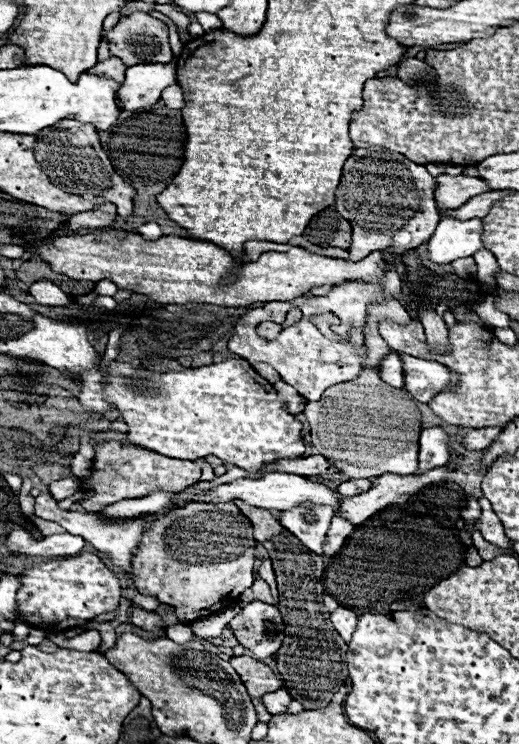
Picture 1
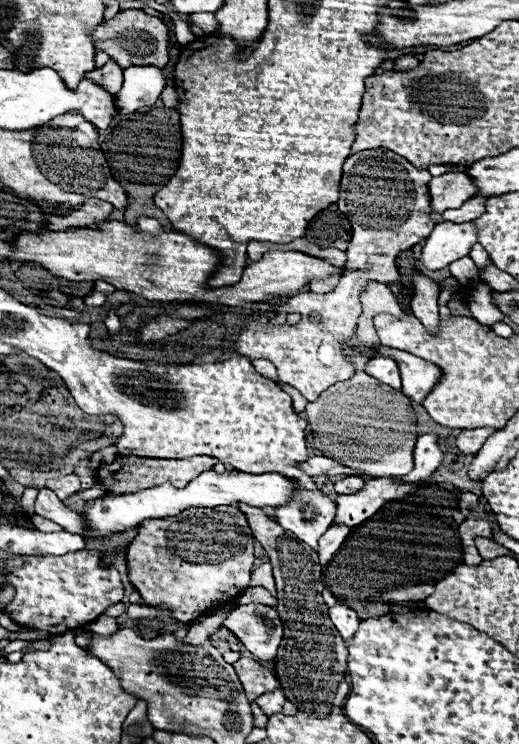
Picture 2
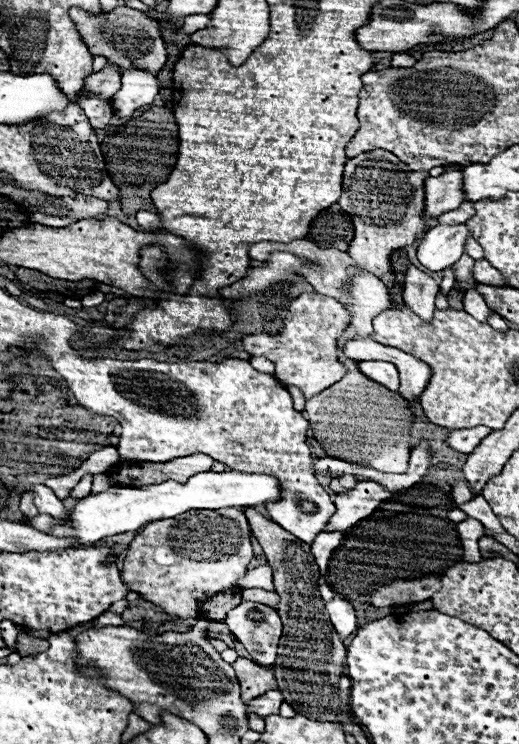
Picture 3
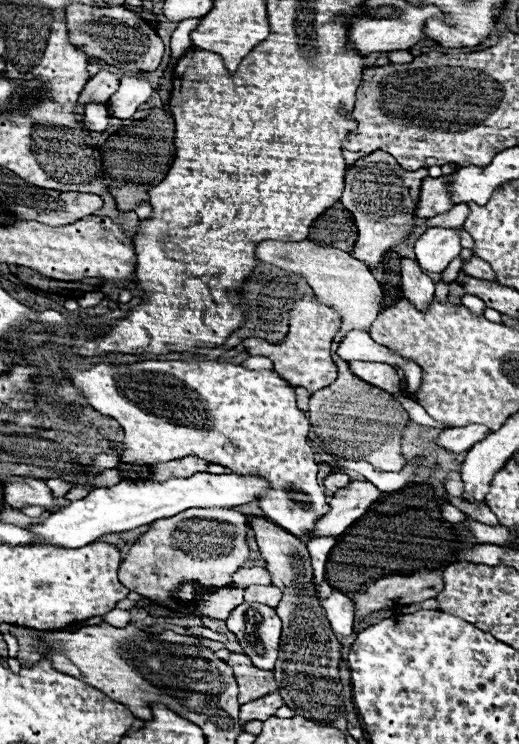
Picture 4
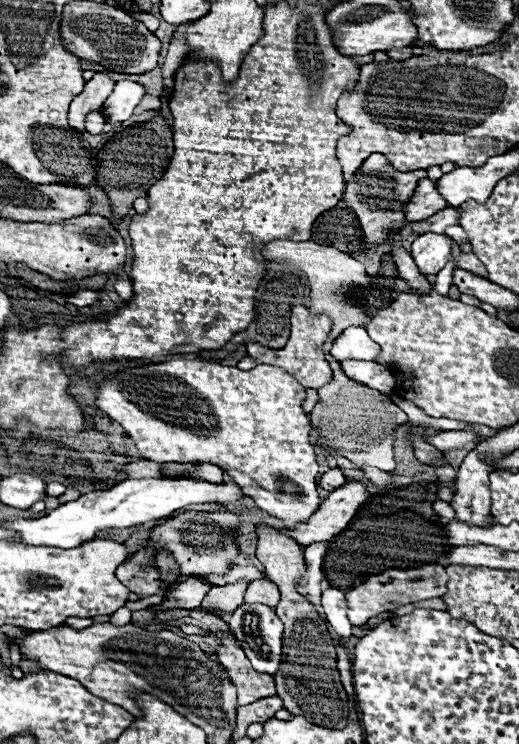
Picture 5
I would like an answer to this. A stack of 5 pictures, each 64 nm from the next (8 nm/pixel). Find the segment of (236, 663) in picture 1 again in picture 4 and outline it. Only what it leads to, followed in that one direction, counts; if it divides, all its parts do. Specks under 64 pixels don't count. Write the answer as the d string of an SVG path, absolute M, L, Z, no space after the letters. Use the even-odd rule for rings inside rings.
M232 652L226 658L226 664L234 670L234 678L236 678L238 688L240 688L240 694L238 694L240 704L246 704L246 702L252 702L256 698L262 698L266 694L276 692L278 686L274 682L274 674L252 666L248 656Z

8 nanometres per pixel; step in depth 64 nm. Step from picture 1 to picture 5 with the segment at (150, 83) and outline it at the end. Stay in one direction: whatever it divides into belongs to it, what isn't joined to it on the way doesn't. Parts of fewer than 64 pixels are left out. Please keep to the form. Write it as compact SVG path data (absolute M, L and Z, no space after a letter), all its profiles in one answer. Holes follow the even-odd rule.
M130 80L116 82L114 92L110 94L110 98L106 98L106 102L102 104L100 110L102 110L104 118L110 120L110 124L124 122L132 116L134 106L142 100L144 94L146 94L144 86L140 86L136 82L130 82Z

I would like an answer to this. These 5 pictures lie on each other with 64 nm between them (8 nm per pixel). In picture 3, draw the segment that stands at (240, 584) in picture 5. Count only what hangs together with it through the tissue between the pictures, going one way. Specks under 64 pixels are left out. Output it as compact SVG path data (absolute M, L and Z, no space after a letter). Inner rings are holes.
M229 590L218 592L214 598L210 598L202 608L200 614L210 620L224 620L226 612L236 608L242 602L242 590Z

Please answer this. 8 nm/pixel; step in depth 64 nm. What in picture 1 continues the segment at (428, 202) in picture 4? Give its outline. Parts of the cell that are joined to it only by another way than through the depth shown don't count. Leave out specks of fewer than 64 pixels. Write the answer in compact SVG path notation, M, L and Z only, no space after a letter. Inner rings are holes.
M442 174L436 178L436 188L434 188L436 206L450 208L450 210L460 208L472 196L478 196L484 192L488 192L488 186L484 184L484 180L464 176L464 174L460 174L460 176Z

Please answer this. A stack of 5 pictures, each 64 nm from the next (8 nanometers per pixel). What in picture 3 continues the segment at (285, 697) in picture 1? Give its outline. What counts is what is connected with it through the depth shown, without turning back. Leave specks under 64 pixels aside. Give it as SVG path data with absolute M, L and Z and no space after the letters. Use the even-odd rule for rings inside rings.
M272 690L272 692L266 692L264 696L258 696L256 700L248 702L246 704L246 714L256 714L260 718L266 718L270 714L278 714L280 710L280 704L282 704L282 694L280 690Z

